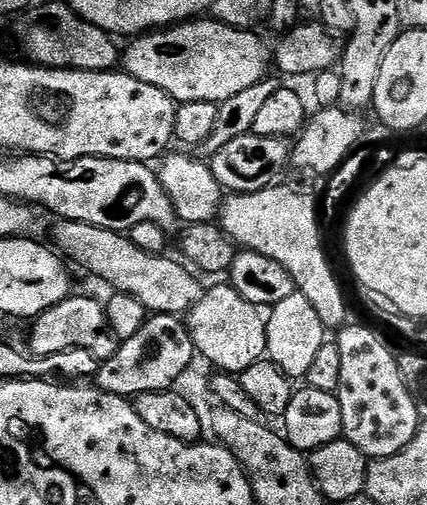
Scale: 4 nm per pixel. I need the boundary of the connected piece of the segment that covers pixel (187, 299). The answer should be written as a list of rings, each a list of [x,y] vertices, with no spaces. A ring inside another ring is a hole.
[[[58,219],[56,223],[53,228],[54,242],[52,241],[56,251],[70,261],[73,259],[91,275],[98,276],[103,283],[110,284],[113,292],[131,294],[131,298],[139,298],[146,313],[181,316],[188,314],[199,302],[203,284],[197,281],[198,273],[186,267],[180,259],[172,260],[169,254],[143,250],[135,246],[135,242],[131,242],[128,235],[112,232],[103,226],[91,226],[87,222],[63,219]]]

